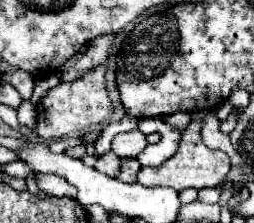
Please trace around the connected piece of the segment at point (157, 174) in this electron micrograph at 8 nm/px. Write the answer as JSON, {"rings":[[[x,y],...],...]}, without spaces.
{"rings":[[[195,110],[191,114],[191,122],[189,122],[189,130],[185,130],[185,136],[181,140],[181,146],[179,150],[175,152],[175,156],[171,156],[167,162],[163,162],[161,166],[157,168],[141,168],[139,174],[137,174],[137,182],[141,186],[147,186],[147,188],[153,188],[153,186],[167,186],[167,188],[173,188],[177,192],[185,190],[185,188],[195,188],[195,190],[201,190],[201,188],[207,188],[207,186],[219,186],[227,172],[229,172],[229,156],[225,152],[219,152],[219,150],[211,150],[203,144],[201,140],[201,124],[203,124],[203,118],[205,118],[205,110]]]}

